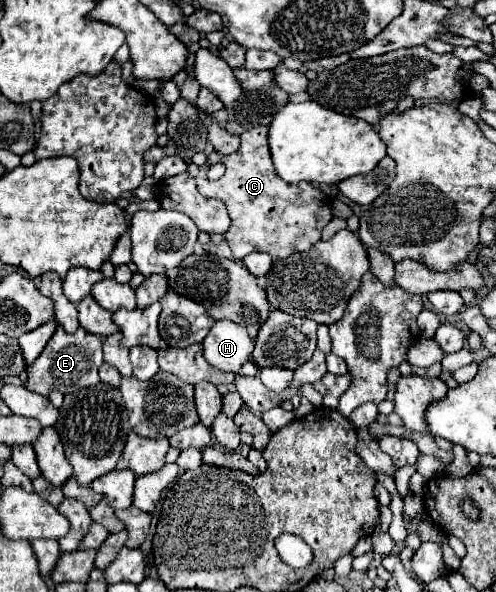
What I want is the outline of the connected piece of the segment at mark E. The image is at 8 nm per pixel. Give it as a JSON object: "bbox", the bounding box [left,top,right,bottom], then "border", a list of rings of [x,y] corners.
{"bbox":[24,325,102,395],"border":[[[58,325],[56,333],[44,347],[42,355],[34,361],[34,365],[30,369],[26,369],[28,381],[24,385],[30,391],[36,391],[40,395],[48,395],[52,391],[76,393],[78,389],[86,389],[100,381],[100,377],[98,377],[100,365],[102,365],[102,337],[100,335],[90,335],[84,329],[78,329],[76,333],[68,335]]]}

